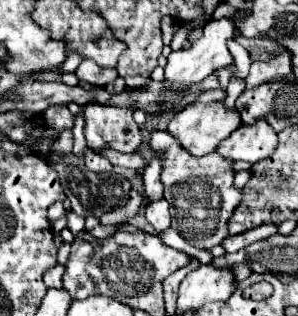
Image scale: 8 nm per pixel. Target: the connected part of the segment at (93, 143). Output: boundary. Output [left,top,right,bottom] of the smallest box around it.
[84,105,142,153]

